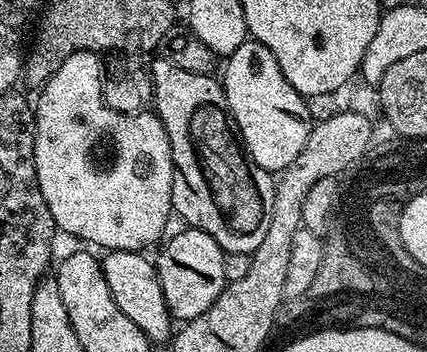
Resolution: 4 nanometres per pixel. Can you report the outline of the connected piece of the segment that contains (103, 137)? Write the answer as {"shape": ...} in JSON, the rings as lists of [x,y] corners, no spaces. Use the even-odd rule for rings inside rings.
{"shape":[[[73,53],[51,75],[51,79],[45,82],[40,90],[41,98],[35,101],[35,128],[33,130],[33,142],[35,143],[35,171],[39,179],[39,191],[43,191],[43,199],[47,199],[47,207],[51,207],[51,215],[55,219],[58,230],[62,234],[70,233],[73,237],[82,237],[93,245],[102,245],[102,250],[112,251],[115,249],[131,249],[134,251],[144,250],[144,245],[152,241],[160,242],[163,225],[167,221],[169,213],[173,212],[173,156],[167,139],[167,131],[163,123],[158,119],[156,112],[140,111],[122,113],[113,110],[105,104],[102,93],[103,61],[96,53]]]}

